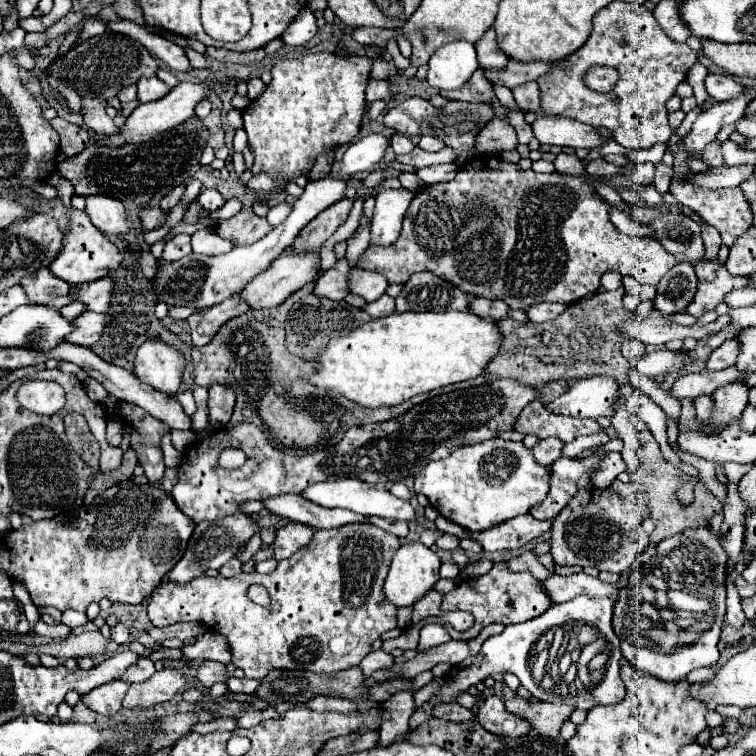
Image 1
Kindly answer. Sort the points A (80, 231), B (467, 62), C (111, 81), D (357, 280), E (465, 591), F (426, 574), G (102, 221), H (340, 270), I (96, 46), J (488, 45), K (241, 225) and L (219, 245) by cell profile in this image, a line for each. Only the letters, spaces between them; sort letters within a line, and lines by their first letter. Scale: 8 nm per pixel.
A
B
C I
D
E
F
G
H
J
K
L

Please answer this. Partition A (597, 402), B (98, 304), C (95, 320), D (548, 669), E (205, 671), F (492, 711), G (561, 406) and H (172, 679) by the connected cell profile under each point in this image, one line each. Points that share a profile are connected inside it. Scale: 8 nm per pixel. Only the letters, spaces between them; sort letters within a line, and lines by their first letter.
A G
B
C
D
E
F
H

